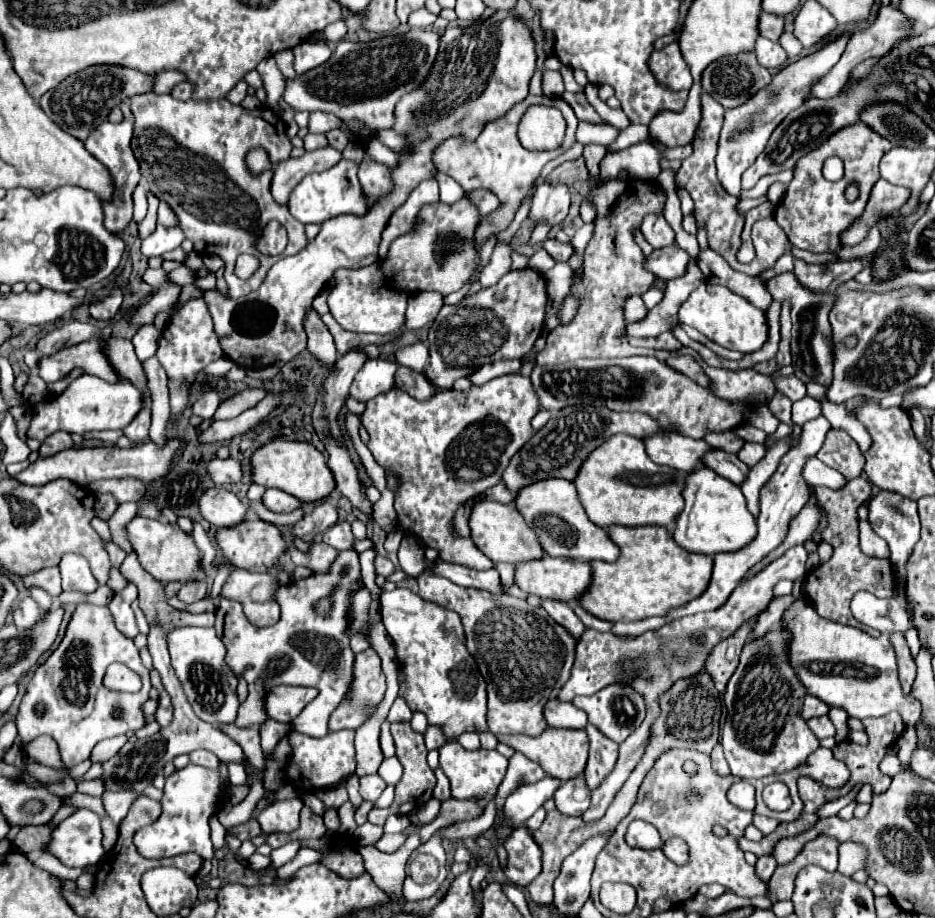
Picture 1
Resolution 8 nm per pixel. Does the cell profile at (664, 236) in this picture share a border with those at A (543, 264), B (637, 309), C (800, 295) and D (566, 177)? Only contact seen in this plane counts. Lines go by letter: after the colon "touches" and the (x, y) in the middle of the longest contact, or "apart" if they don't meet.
A: apart
B: apart
C: apart
D: apart

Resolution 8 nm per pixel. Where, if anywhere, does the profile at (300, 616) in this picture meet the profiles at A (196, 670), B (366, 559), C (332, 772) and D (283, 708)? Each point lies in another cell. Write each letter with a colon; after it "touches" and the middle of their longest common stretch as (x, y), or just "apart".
A: touches (223, 644)
B: touches (360, 570)
C: touches (309, 734)
D: touches (290, 686)

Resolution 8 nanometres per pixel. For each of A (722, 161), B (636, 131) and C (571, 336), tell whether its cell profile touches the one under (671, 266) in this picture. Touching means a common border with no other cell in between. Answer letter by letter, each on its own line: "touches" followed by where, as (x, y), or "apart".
A: apart
B: apart
C: touches (647, 269)

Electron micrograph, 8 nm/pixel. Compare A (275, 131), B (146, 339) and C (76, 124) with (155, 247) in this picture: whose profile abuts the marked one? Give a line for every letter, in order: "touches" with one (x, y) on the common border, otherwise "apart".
A: touches (182, 231)
B: apart
C: apart

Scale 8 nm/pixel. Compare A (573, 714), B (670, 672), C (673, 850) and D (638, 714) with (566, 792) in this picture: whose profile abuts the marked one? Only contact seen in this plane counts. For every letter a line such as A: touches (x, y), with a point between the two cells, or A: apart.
A: apart
B: touches (589, 804)
C: apart
D: apart

